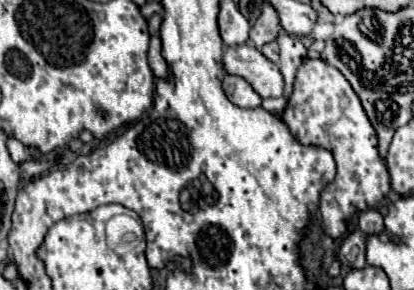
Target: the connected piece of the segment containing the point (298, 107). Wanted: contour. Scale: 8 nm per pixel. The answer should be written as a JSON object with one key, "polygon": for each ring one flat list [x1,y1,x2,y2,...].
{"polygon":[[305,59,297,71,297,81,283,121,291,133,305,145,319,145,335,155,337,177,321,191,321,215,325,231,331,237,341,237,347,229,347,217,353,217,362,202,381,203,391,189,391,179,385,161,377,151,377,135,367,119,359,97,349,81,321,59]]}

